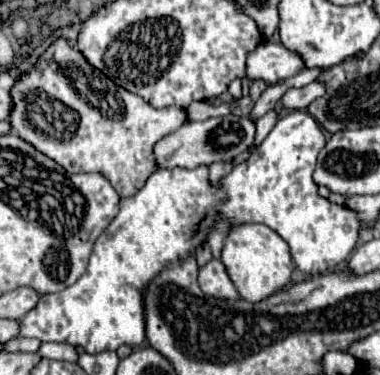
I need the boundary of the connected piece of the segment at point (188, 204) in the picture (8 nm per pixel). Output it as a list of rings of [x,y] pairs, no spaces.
[[[293,111],[293,113],[289,113],[289,115],[285,115],[285,117],[281,117],[281,119],[277,121],[277,125],[275,125],[273,131],[267,135],[267,139],[251,153],[251,157],[249,157],[245,163],[233,167],[233,171],[221,181],[221,187],[219,187],[219,189],[215,189],[215,187],[209,185],[209,181],[207,181],[207,167],[205,167],[205,165],[201,165],[201,167],[197,167],[197,169],[179,169],[179,167],[177,167],[177,169],[173,169],[173,171],[169,171],[169,169],[159,169],[159,171],[155,171],[155,173],[145,181],[143,189],[139,189],[139,191],[137,191],[135,195],[131,195],[131,197],[123,197],[123,199],[121,199],[121,203],[119,203],[119,213],[117,213],[117,217],[109,223],[109,227],[99,235],[99,239],[95,241],[95,247],[93,247],[91,257],[89,257],[87,271],[81,275],[81,279],[79,279],[75,285],[71,285],[71,287],[67,287],[67,289],[63,289],[63,291],[59,291],[59,293],[43,295],[41,301],[39,301],[39,305],[37,305],[33,311],[29,311],[29,313],[19,321],[19,323],[21,323],[21,337],[35,337],[35,339],[39,339],[39,341],[63,341],[63,343],[79,345],[79,347],[83,347],[87,353],[93,353],[93,355],[103,353],[103,351],[115,351],[119,345],[131,345],[131,347],[141,345],[141,343],[145,341],[145,321],[143,321],[143,297],[141,297],[141,287],[145,287],[165,265],[187,257],[187,255],[193,253],[201,243],[205,243],[207,233],[209,233],[211,225],[213,225],[217,219],[231,219],[233,225],[241,225],[241,223],[269,223],[269,227],[271,227],[277,235],[281,235],[281,237],[287,241],[289,251],[291,251],[291,255],[293,255],[293,261],[295,261],[295,265],[297,265],[303,273],[325,273],[325,271],[335,271],[335,269],[349,257],[351,249],[355,247],[361,225],[359,225],[359,221],[357,221],[357,217],[355,217],[353,211],[349,211],[349,209],[345,209],[345,207],[341,207],[341,205],[333,205],[333,203],[329,203],[327,199],[323,199],[323,197],[317,195],[317,185],[313,183],[311,173],[313,173],[313,169],[315,169],[317,153],[321,151],[323,145],[325,145],[325,137],[323,137],[323,133],[321,133],[317,121],[315,121],[307,111]]]

